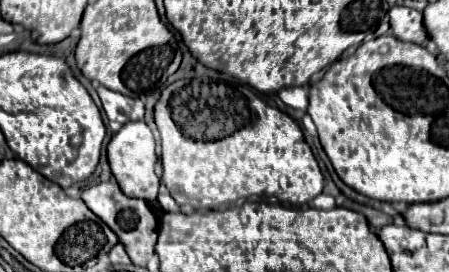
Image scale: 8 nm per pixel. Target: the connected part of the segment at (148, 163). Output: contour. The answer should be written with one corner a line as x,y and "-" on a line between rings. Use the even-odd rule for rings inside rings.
144,121
124,125
110,139
110,143
106,147
106,153
108,153
108,163
112,167
112,173
118,181
118,185
120,185
120,189
128,197
138,197
138,199
144,199
146,203
154,203
156,195
158,195
160,179
154,173
156,153
154,153
154,137
152,137
152,131
148,129
148,125

